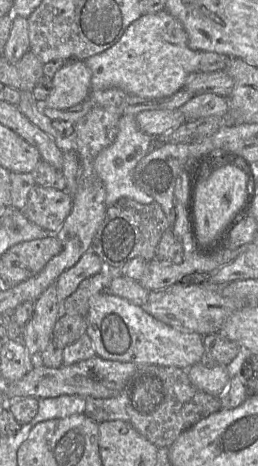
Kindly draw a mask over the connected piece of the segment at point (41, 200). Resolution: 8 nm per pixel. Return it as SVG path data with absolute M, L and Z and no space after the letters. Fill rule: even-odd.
M35 184L21 213L49 234L56 234L71 210L72 196L68 192Z

